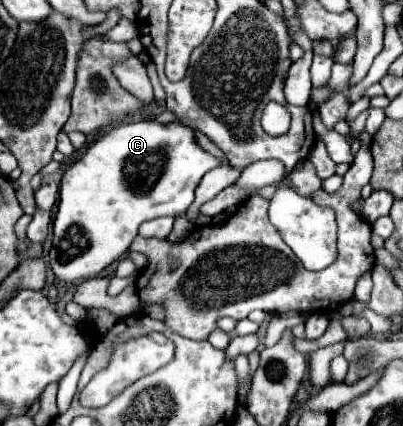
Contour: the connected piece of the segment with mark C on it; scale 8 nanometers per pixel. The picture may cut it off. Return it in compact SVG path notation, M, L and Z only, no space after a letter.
M138 120L112 128L98 142L94 142L84 152L84 156L78 158L62 176L52 250L48 254L48 262L56 274L56 280L64 284L78 284L96 278L102 270L106 270L112 262L128 252L130 242L136 238L138 226L144 220L178 216L180 212L186 212L194 202L194 188L202 176L220 164L220 158L206 152L196 142L194 128L188 128L178 120L170 124L160 124L156 120Z

